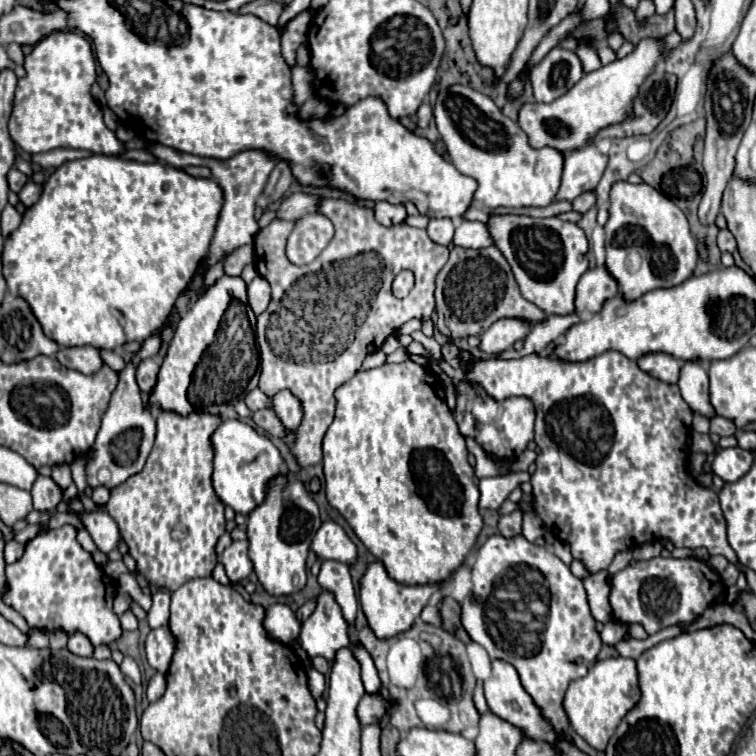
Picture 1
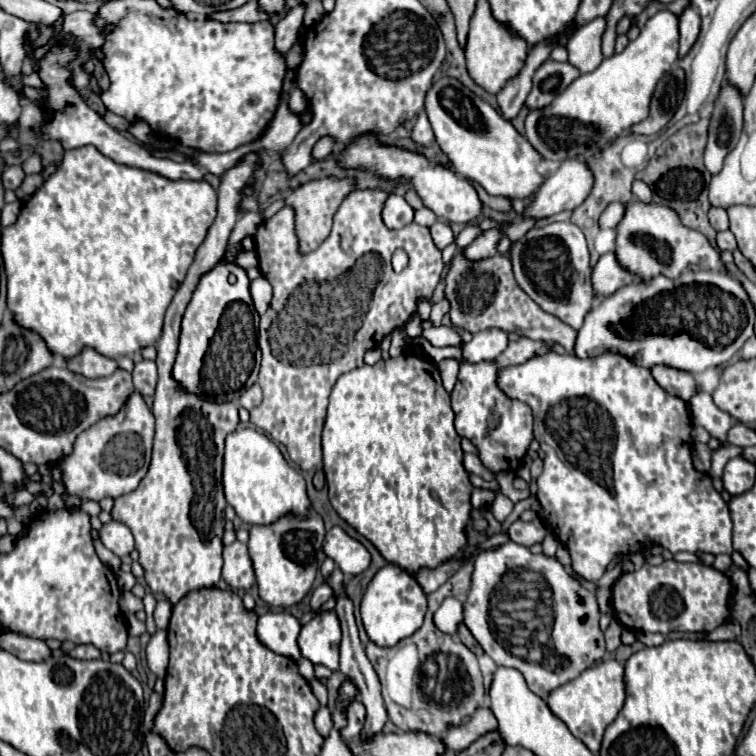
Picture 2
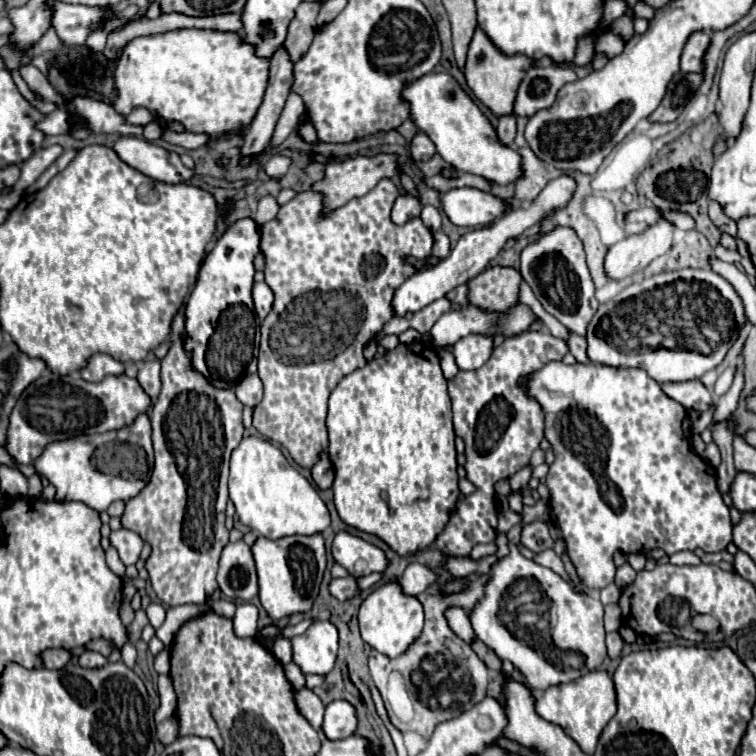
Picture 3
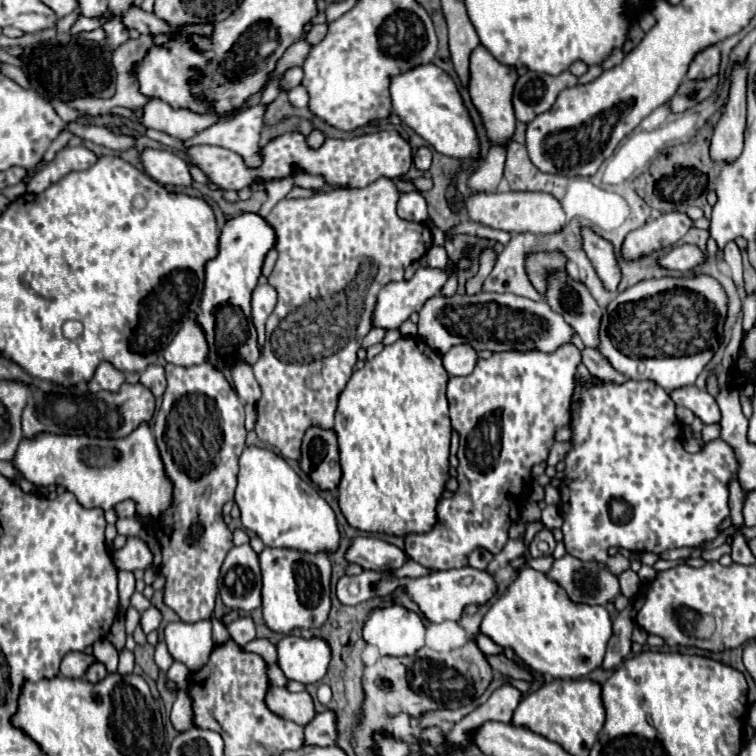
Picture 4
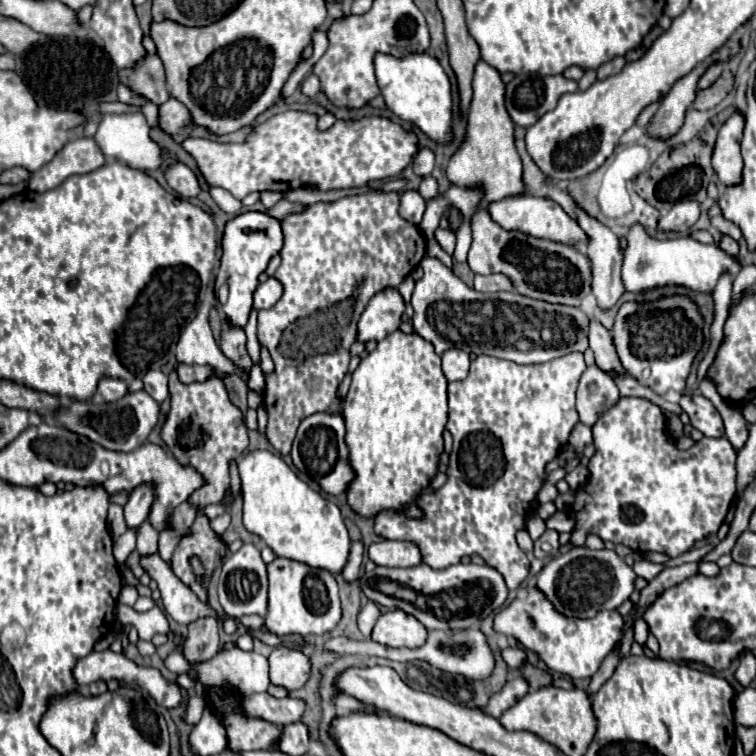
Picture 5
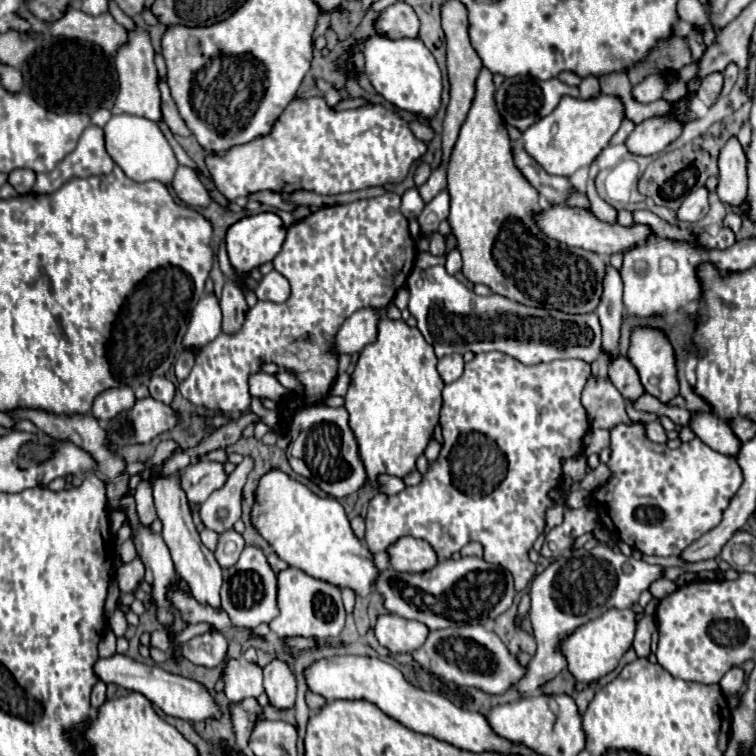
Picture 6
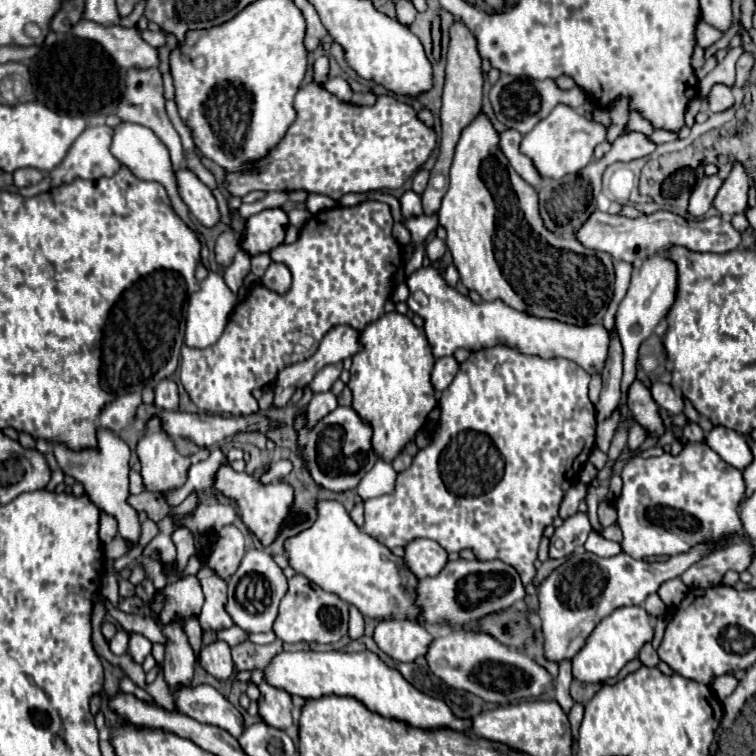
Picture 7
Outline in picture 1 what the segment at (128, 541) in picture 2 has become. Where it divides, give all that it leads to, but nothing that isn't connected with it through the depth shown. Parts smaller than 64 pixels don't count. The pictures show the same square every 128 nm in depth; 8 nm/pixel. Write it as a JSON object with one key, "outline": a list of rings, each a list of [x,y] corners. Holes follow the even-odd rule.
{"outline":[[[98,510],[94,514],[90,512],[84,512],[80,516],[80,520],[84,522],[88,534],[94,538],[96,546],[108,554],[110,550],[118,548],[118,544],[122,542],[122,536],[120,536],[120,530],[118,530],[118,524],[110,518],[110,514],[106,510]]]}

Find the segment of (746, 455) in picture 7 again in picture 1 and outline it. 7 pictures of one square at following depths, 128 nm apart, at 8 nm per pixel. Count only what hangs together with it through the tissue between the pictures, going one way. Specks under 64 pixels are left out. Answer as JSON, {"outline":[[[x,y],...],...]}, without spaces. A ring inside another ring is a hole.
{"outline":[[[646,354],[638,360],[638,366],[648,372],[650,376],[666,382],[666,384],[676,384],[676,380],[680,378],[680,368],[682,368],[682,360],[676,360],[670,354]]]}

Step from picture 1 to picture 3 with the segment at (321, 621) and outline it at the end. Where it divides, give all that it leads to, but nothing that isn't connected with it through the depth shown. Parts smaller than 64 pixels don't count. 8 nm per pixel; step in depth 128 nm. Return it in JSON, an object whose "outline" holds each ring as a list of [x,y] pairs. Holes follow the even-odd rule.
{"outline":[[[312,622],[312,626],[292,640],[292,662],[304,674],[326,676],[336,662],[338,630],[330,622]]]}

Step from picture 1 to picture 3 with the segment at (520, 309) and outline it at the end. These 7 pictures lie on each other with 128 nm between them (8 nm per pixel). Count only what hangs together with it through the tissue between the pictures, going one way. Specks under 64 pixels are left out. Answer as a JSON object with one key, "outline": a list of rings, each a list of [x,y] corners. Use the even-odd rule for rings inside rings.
{"outline":[[[490,268],[468,280],[470,304],[482,310],[504,312],[518,302],[520,272],[514,268]],[[570,332],[568,346],[570,346],[570,354],[574,354],[574,358],[576,358],[578,362],[582,362],[582,364],[590,364],[588,354],[586,354],[586,348],[588,348],[586,338],[582,338],[582,336],[578,336],[578,334]]]}

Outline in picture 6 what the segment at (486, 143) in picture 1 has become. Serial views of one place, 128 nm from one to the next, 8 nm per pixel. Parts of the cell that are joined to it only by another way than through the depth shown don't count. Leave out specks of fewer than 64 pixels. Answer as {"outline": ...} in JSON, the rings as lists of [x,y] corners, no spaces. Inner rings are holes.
{"outline":[[[372,34],[364,42],[364,74],[370,78],[374,90],[394,106],[434,118],[442,100],[442,74],[420,38],[392,40],[384,34]]]}

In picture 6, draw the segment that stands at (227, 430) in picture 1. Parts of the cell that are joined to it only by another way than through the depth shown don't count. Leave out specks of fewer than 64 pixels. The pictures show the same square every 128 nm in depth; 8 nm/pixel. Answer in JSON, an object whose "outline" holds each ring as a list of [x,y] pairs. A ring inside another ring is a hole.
{"outline":[[[272,470],[260,478],[252,522],[272,544],[274,552],[292,568],[338,588],[350,588],[362,598],[376,592],[380,572],[374,566],[374,556],[352,532],[348,516],[336,498],[320,498],[284,472]]]}

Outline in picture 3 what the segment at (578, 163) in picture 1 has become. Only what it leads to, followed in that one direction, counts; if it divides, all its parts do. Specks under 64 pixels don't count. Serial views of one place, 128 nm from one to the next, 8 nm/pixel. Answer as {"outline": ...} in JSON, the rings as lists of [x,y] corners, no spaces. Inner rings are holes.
{"outline":[[[560,176],[552,182],[548,182],[548,186],[540,192],[540,196],[530,204],[530,208],[516,208],[508,214],[504,214],[498,222],[490,224],[490,226],[484,226],[484,228],[478,228],[474,232],[468,232],[464,234],[458,244],[454,246],[454,250],[450,252],[448,258],[440,260],[438,264],[434,264],[432,268],[426,268],[426,270],[420,270],[416,274],[412,274],[404,284],[400,284],[400,288],[396,288],[396,296],[392,298],[392,310],[396,316],[404,316],[406,312],[418,312],[422,308],[426,308],[430,302],[446,296],[450,290],[454,290],[456,286],[472,280],[472,276],[478,276],[484,266],[498,256],[498,252],[504,248],[506,240],[508,238],[518,238],[526,228],[534,226],[538,220],[542,220],[550,210],[554,208],[562,208],[564,204],[568,204],[568,200],[572,198],[572,192],[574,192],[576,184],[570,176]]]}

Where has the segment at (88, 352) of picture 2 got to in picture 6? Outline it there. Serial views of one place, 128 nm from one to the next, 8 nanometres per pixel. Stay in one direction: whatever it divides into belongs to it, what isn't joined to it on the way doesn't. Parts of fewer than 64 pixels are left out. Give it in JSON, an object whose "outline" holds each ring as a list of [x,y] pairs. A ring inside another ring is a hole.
{"outline":[[[128,386],[112,388],[112,390],[102,392],[102,394],[94,400],[92,416],[94,416],[94,418],[100,418],[100,420],[112,420],[112,418],[116,418],[120,412],[132,408],[134,402],[136,402],[136,396],[134,396],[132,388],[128,388]]]}

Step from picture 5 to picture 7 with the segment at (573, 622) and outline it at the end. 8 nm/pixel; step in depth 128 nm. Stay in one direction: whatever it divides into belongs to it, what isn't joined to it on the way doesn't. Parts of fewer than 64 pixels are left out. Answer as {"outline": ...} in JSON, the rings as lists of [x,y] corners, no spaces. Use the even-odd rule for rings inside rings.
{"outline":[[[628,606],[628,608],[618,608],[610,616],[606,616],[590,634],[586,640],[586,646],[572,658],[572,672],[574,678],[580,682],[600,682],[618,676],[618,672],[638,658],[638,652],[646,642],[652,642],[654,638],[654,624],[650,614],[642,606]]]}

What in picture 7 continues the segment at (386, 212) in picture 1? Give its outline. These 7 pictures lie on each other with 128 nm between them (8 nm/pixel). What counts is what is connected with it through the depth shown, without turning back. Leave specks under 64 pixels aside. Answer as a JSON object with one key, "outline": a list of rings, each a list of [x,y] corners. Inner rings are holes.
{"outline":[[[412,190],[404,192],[404,196],[400,198],[400,206],[402,206],[402,216],[404,218],[412,218],[412,216],[422,216],[422,204],[420,204],[420,196]]]}

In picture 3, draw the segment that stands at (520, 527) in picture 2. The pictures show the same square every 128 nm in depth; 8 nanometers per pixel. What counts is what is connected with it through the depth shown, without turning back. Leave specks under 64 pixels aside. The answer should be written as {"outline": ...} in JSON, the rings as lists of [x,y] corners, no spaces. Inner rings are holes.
{"outline":[[[536,520],[532,524],[526,524],[522,530],[522,544],[532,552],[542,552],[546,548],[552,548],[554,540],[550,538],[548,524],[544,520]],[[538,540],[542,540],[542,546],[538,544]]]}

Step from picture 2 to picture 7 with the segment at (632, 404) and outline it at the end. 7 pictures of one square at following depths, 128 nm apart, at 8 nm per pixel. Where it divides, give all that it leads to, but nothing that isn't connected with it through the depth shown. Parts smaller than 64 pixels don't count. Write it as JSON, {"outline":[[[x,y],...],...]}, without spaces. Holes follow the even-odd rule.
{"outline":[[[688,442],[678,456],[632,458],[622,468],[622,480],[624,488],[614,506],[624,532],[622,552],[632,558],[676,556],[696,544],[744,538],[738,518],[738,502],[746,490],[742,472],[726,464],[708,444]]]}

